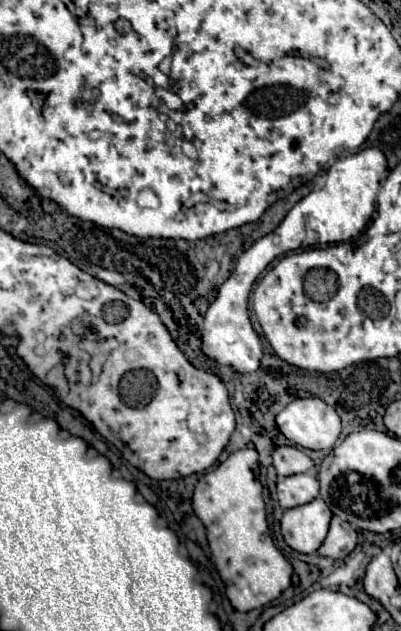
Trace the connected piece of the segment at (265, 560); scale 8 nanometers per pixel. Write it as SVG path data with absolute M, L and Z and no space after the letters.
M253 448L233 452L215 470L205 472L193 492L193 512L207 528L213 562L227 586L227 596L233 608L239 612L249 612L269 604L291 586L293 576L291 562L273 546L273 542L261 542L269 524L263 486L255 476L255 468L259 466L257 458L259 454Z

